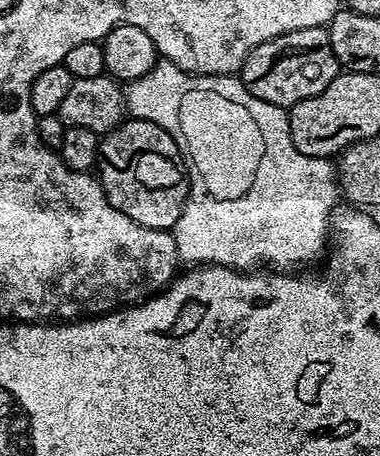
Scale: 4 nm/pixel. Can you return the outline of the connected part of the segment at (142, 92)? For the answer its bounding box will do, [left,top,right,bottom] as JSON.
[124,59,340,270]

